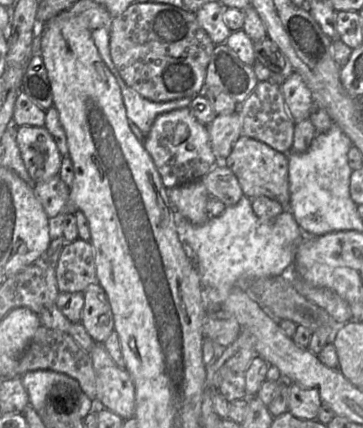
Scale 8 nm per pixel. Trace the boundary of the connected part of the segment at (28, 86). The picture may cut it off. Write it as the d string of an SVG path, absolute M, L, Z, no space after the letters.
M38 34L33 39L32 53L33 55L28 62L23 76L21 89L34 104L43 110L48 110L53 107L53 94L47 70L40 56Z

